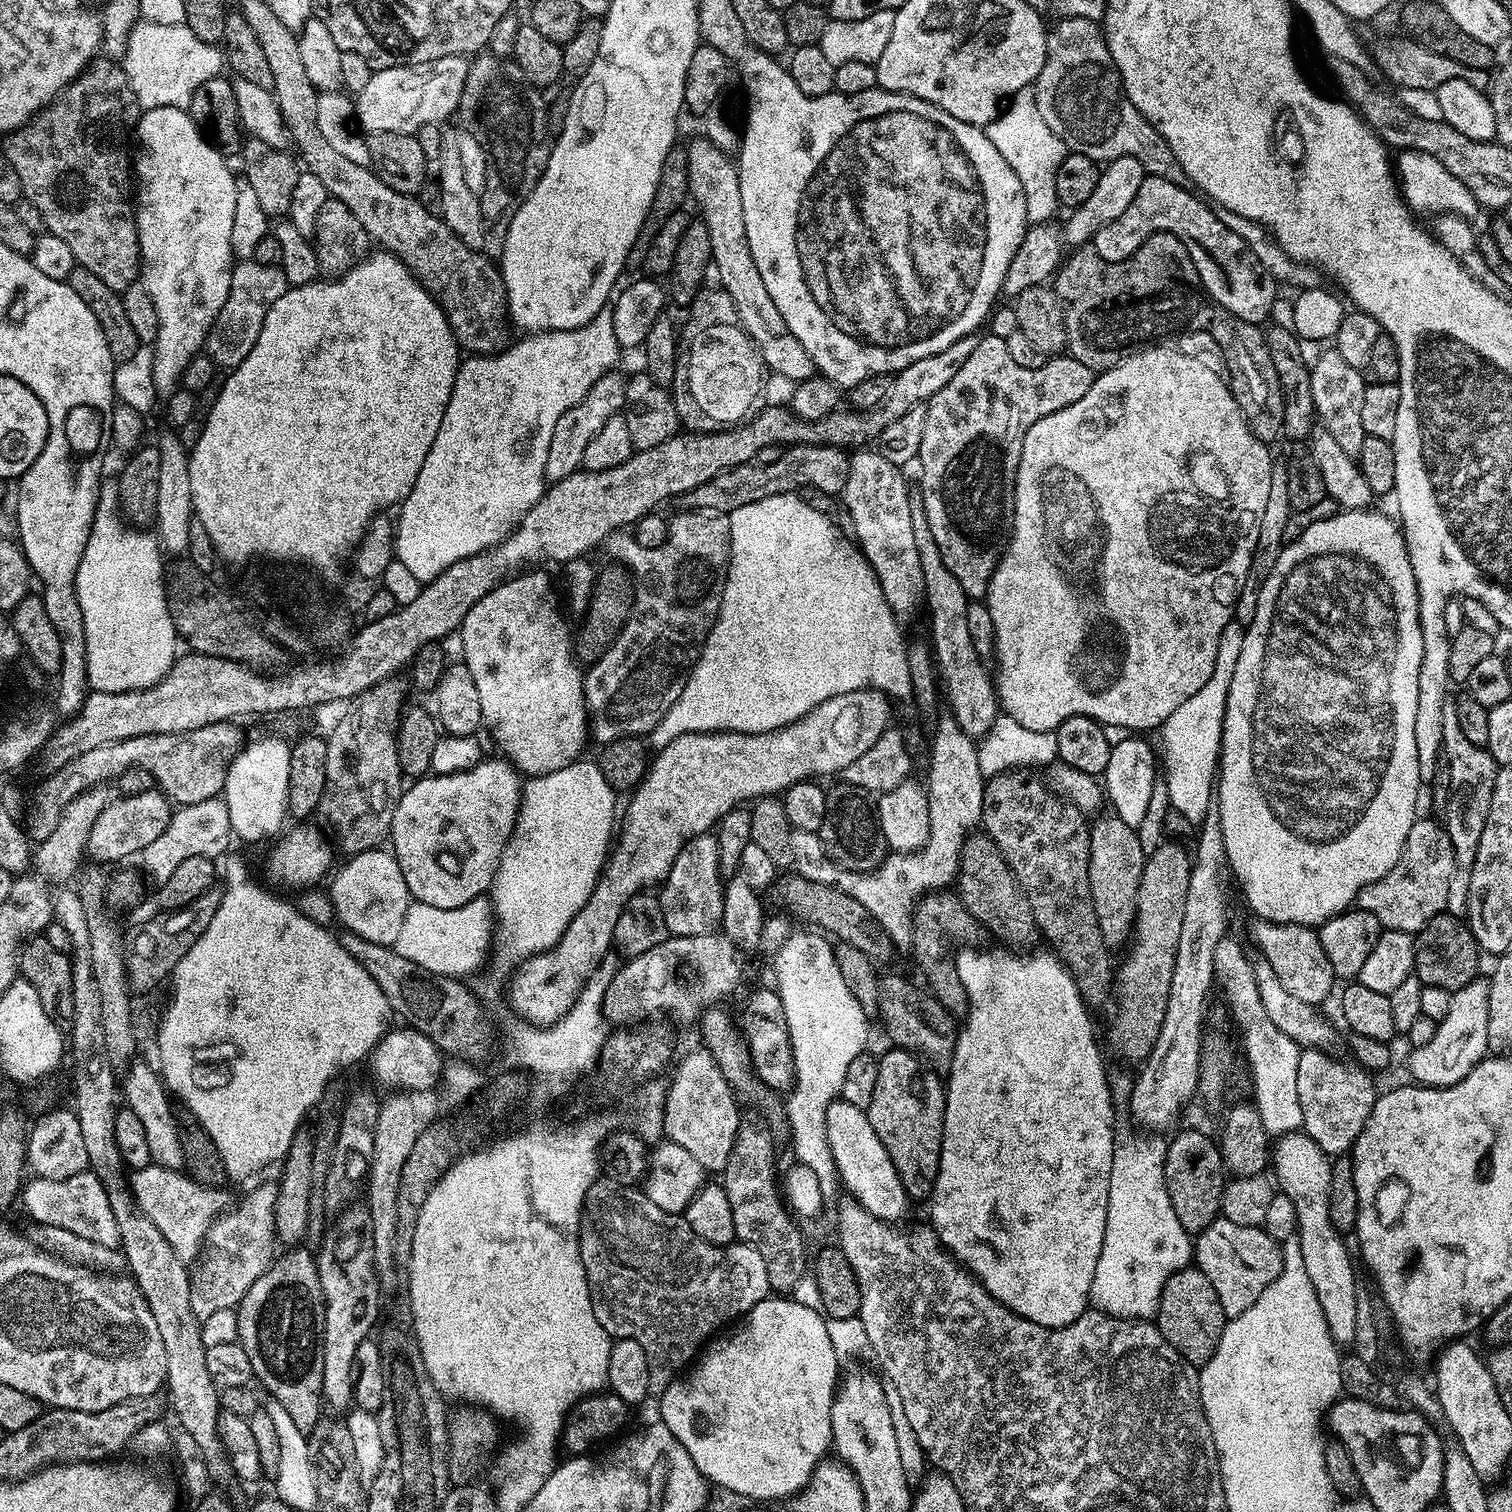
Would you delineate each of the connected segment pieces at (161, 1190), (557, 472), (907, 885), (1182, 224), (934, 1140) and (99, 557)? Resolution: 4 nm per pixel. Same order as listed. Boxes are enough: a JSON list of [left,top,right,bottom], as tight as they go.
[[128,1164,231,1266],[545,370,626,482],[790,714,986,949],[1090,175,1278,325],[866,1047,945,1201],[76,483,178,692]]

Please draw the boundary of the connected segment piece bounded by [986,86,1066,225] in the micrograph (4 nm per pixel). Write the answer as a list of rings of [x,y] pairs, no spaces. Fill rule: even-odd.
[[[1029,86],[1018,90],[1015,96],[1007,101],[1000,115],[986,126],[990,142],[994,142],[998,154],[1006,158],[1010,170],[1018,174],[1018,182],[1022,182],[1022,190],[1026,200],[1026,218],[1029,225],[1047,224],[1058,211],[1054,178],[1058,178],[1058,166],[1062,166],[1066,149],[1062,138],[1042,122],[1042,114],[1038,114],[1035,87]]]

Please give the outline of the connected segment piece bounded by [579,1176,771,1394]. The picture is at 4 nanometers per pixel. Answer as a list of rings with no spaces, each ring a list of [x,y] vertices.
[[[605,1176],[592,1184],[584,1200],[579,1254],[587,1276],[594,1318],[614,1340],[632,1340],[642,1346],[646,1366],[650,1366],[652,1394],[664,1392],[681,1369],[697,1357],[708,1340],[725,1329],[728,1322],[741,1319],[771,1293],[766,1266],[758,1250],[739,1242],[725,1247],[714,1246],[690,1230],[683,1215],[675,1216],[654,1206],[647,1191],[614,1182]]]

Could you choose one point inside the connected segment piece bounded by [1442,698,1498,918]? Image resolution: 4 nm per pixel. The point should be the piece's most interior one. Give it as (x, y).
(1473, 770)

